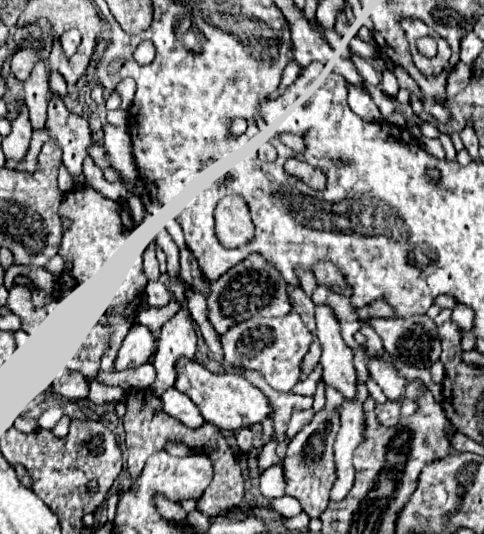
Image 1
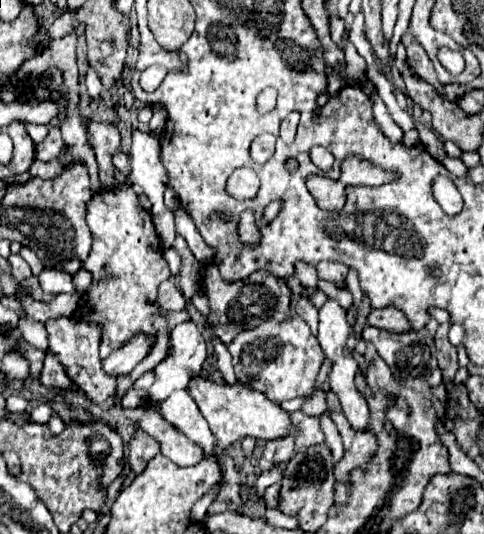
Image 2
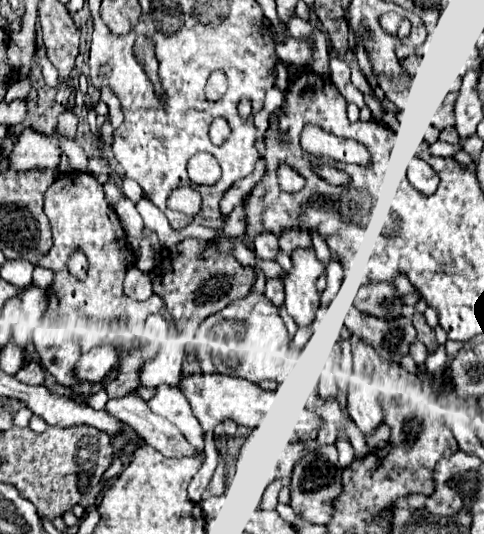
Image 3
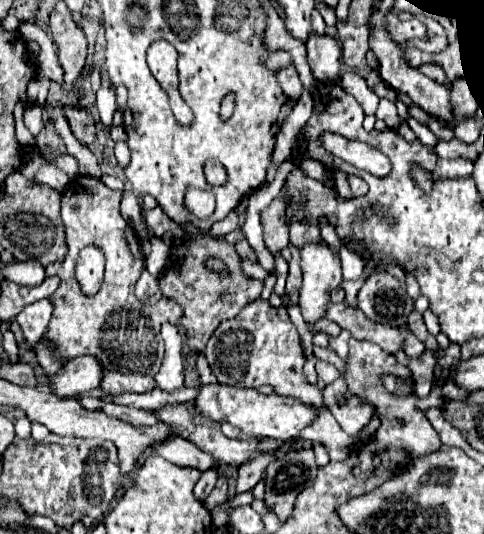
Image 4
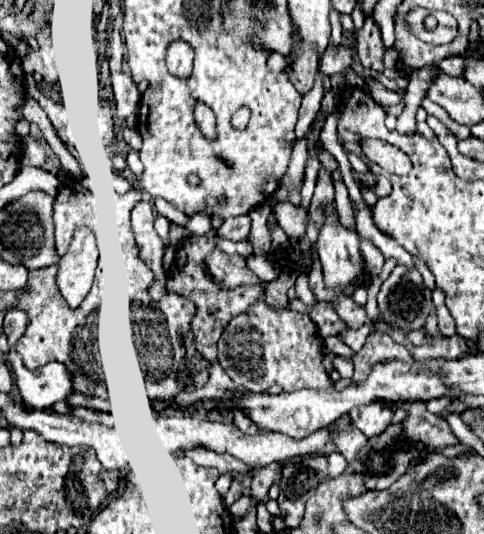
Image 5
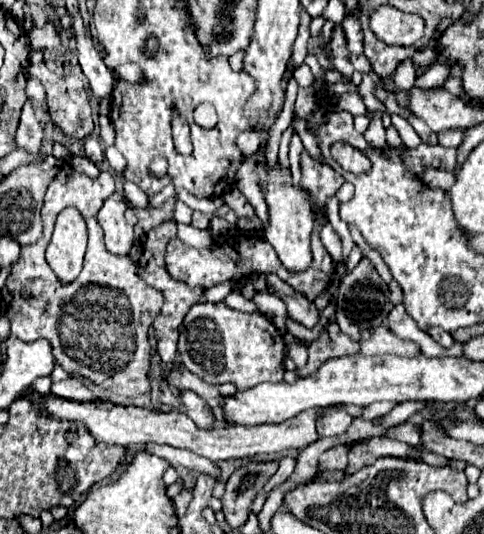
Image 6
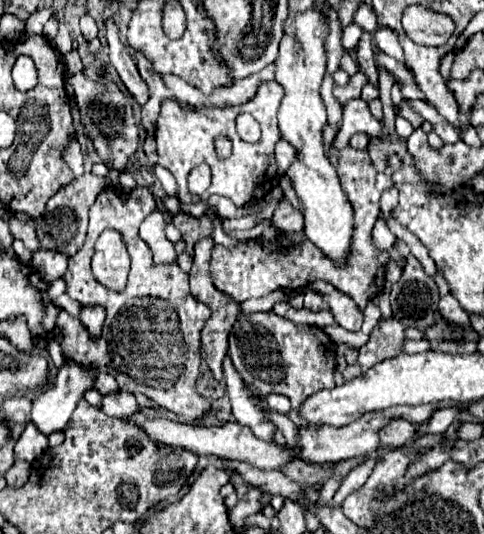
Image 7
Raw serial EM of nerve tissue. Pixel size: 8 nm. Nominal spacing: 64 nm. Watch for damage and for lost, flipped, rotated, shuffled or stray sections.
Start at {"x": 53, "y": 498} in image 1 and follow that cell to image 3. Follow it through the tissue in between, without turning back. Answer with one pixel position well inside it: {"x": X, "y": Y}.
{"x": 61, "y": 466}

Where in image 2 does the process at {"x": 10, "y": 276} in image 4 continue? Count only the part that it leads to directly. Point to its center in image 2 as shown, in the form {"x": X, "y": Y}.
{"x": 51, "y": 281}

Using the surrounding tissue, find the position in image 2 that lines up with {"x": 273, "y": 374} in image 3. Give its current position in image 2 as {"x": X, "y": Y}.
{"x": 290, "y": 395}

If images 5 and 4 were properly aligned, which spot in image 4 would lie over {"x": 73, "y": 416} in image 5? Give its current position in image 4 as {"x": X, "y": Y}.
{"x": 91, "y": 412}

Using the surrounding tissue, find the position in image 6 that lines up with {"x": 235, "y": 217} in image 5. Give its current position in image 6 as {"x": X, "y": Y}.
{"x": 200, "y": 207}

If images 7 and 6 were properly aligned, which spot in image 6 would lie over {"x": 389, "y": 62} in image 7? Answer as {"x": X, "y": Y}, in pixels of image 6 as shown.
{"x": 351, "y": 62}

